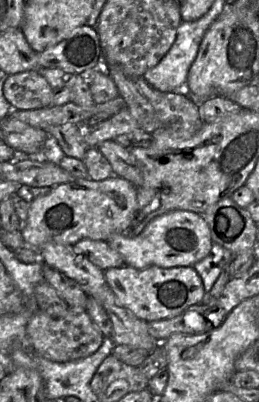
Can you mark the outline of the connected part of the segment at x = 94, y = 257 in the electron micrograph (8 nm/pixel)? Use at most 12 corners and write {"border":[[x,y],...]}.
{"border":[[83,239],[72,246],[102,271],[125,265],[107,241]]}

